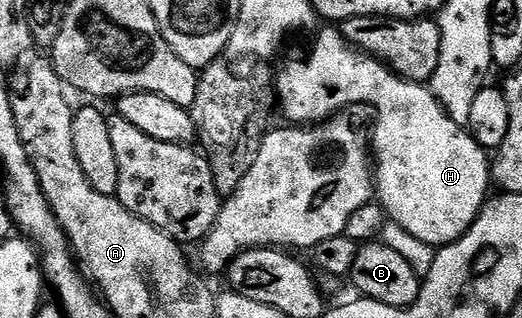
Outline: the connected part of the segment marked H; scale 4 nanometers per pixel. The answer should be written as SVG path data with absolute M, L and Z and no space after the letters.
M333 25L322 26L316 32L317 44L313 47L313 56L310 57L309 63L289 63L277 75L277 83L275 82L275 95L279 100L279 111L286 115L288 122L293 125L312 125L320 123L327 119L332 119L335 113L344 112L345 107L353 107L356 103L370 103L377 110L377 128L371 131L371 151L375 156L375 195L379 200L382 209L387 213L388 218L399 224L403 229L407 229L407 233L411 233L411 237L419 237L419 241L430 243L434 249L440 249L446 243L453 243L456 239L467 233L469 226L476 221L477 215L481 208L487 202L487 196L490 194L491 188L491 159L486 148L478 145L474 141L473 136L469 134L466 128L461 127L450 117L445 108L438 103L437 98L433 96L432 91L424 83L412 83L410 79L405 79L402 75L396 75L395 72L389 70L379 59L373 58L371 55L365 54L364 51L357 50L347 42L340 30Z

